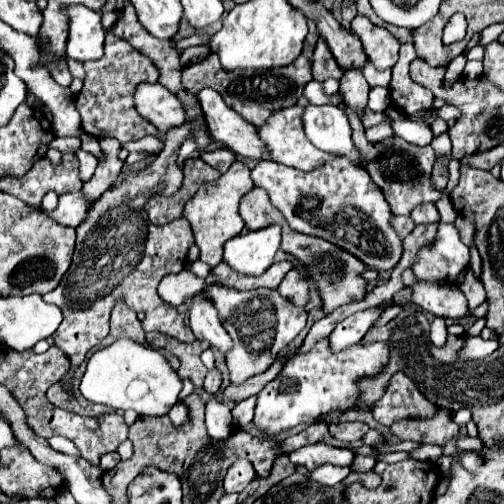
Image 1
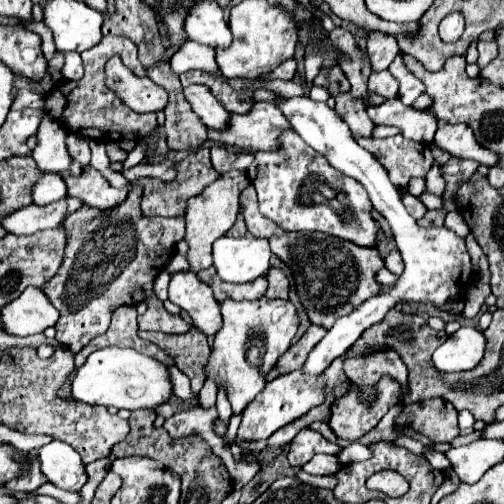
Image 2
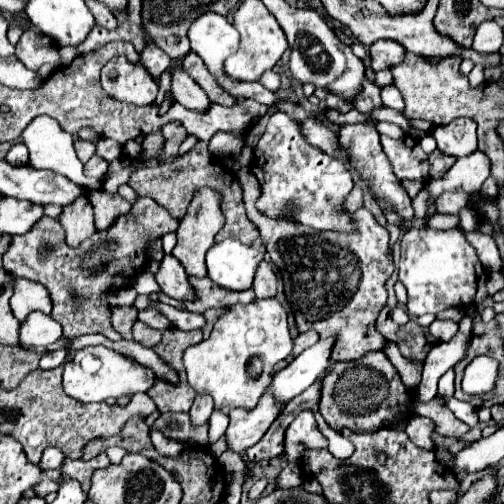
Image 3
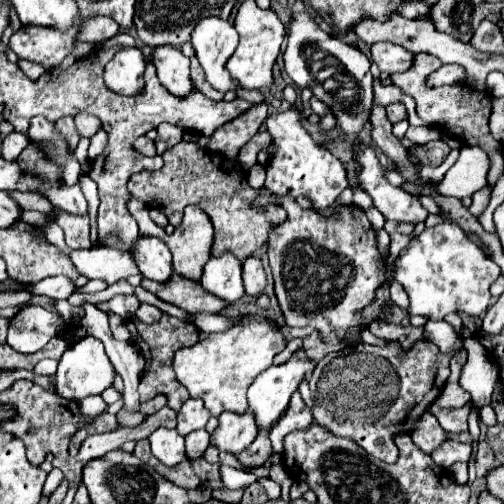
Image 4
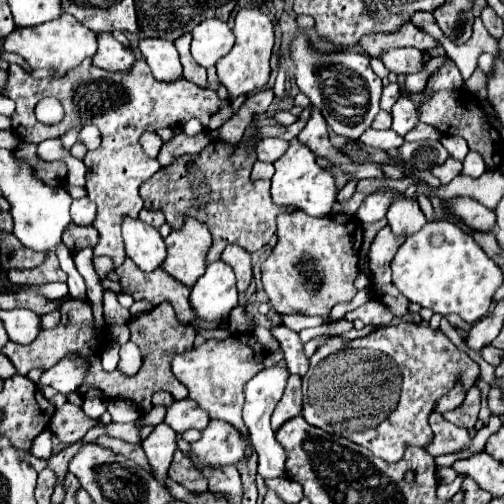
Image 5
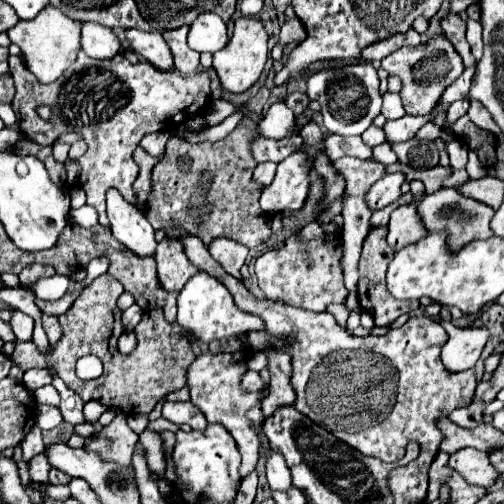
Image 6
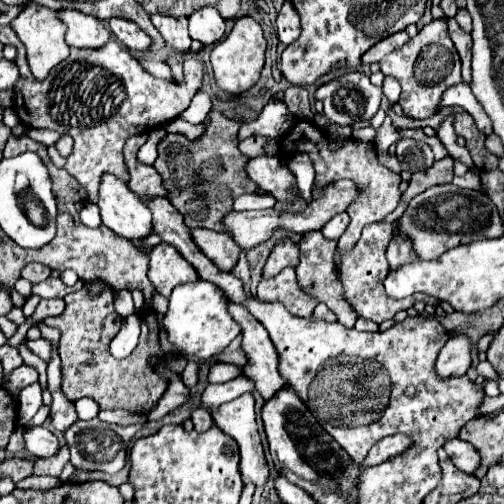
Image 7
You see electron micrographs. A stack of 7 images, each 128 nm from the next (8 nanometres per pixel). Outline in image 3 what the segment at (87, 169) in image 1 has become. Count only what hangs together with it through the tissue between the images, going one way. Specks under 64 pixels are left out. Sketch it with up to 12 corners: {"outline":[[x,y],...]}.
{"outline":[[74,136],[74,148],[82,162],[88,162],[96,146]]}

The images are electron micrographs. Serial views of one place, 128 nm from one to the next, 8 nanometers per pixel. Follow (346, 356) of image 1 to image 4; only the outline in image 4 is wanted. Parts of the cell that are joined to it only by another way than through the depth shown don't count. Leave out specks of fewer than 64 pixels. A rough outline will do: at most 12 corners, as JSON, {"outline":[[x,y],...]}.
{"outline":[[224,412],[210,444],[240,454],[258,434],[254,414]]}

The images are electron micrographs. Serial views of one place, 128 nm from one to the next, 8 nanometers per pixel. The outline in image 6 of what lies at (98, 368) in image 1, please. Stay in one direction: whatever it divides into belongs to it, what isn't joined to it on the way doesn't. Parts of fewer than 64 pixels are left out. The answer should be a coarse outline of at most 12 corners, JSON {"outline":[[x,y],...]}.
{"outline":[[32,368],[24,372],[24,386],[36,390],[50,384],[48,370]]}

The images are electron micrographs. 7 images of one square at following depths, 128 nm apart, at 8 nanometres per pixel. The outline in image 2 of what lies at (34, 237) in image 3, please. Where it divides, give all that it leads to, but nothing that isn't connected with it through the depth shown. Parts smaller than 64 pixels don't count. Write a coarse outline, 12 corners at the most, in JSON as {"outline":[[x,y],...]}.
{"outline":[[142,188],[82,206],[42,290],[56,340],[80,352],[120,304],[140,328],[182,334],[150,290],[184,228],[148,228]]}

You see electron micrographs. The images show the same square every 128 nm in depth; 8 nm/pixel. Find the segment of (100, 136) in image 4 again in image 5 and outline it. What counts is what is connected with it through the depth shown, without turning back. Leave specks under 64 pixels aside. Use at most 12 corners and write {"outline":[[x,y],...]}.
{"outline":[[92,126],[80,132],[88,150],[100,144],[100,132]]}

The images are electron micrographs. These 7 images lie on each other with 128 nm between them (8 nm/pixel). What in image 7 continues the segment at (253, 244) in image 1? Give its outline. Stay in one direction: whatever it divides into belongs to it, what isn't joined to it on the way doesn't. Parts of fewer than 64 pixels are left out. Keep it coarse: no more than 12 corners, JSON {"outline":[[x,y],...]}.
{"outline":[[196,280],[172,290],[162,328],[174,360],[218,356],[240,326]]}

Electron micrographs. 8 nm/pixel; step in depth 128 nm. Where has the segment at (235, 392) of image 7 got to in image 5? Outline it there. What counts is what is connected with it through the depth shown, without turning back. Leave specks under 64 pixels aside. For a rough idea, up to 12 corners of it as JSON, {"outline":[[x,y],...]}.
{"outline":[[286,368],[258,372],[244,387],[242,417],[258,454],[258,474],[280,478],[286,452],[272,410]]}

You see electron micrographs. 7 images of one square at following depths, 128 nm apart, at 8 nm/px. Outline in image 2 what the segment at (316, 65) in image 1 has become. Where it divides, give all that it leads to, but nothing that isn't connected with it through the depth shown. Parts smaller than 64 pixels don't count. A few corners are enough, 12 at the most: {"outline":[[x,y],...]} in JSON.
{"outline":[[340,68],[320,72],[314,86],[328,88],[332,98],[350,90]]}

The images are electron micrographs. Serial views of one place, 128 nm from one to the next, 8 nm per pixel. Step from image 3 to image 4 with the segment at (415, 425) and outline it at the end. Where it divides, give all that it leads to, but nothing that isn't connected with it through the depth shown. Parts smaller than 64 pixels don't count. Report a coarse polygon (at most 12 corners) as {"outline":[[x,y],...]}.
{"outline":[[426,412],[410,434],[414,444],[432,454],[448,434]]}

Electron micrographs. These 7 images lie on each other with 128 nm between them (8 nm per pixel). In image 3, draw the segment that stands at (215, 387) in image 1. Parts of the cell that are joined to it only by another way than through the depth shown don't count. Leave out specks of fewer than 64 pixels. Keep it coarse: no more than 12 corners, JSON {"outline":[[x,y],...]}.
{"outline":[[196,396],[190,408],[194,426],[208,422],[214,410],[210,396]]}

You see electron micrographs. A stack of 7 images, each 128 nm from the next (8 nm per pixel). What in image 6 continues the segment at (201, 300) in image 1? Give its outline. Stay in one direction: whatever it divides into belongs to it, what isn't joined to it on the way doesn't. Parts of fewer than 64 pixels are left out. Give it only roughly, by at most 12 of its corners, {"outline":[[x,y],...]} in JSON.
{"outline":[[106,192],[114,238],[138,256],[156,250],[146,214]]}

